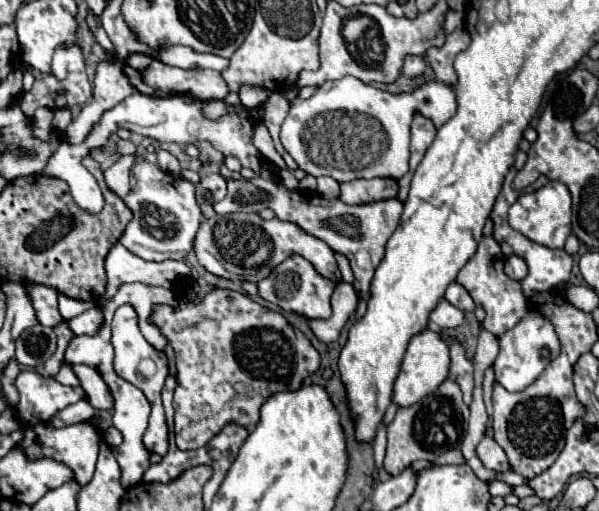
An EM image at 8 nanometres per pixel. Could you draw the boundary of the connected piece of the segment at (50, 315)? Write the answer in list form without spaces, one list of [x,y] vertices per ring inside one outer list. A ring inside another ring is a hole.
[[[31,285],[31,301],[37,313],[37,319],[45,327],[55,327],[63,317],[57,311],[57,291],[45,285]]]

